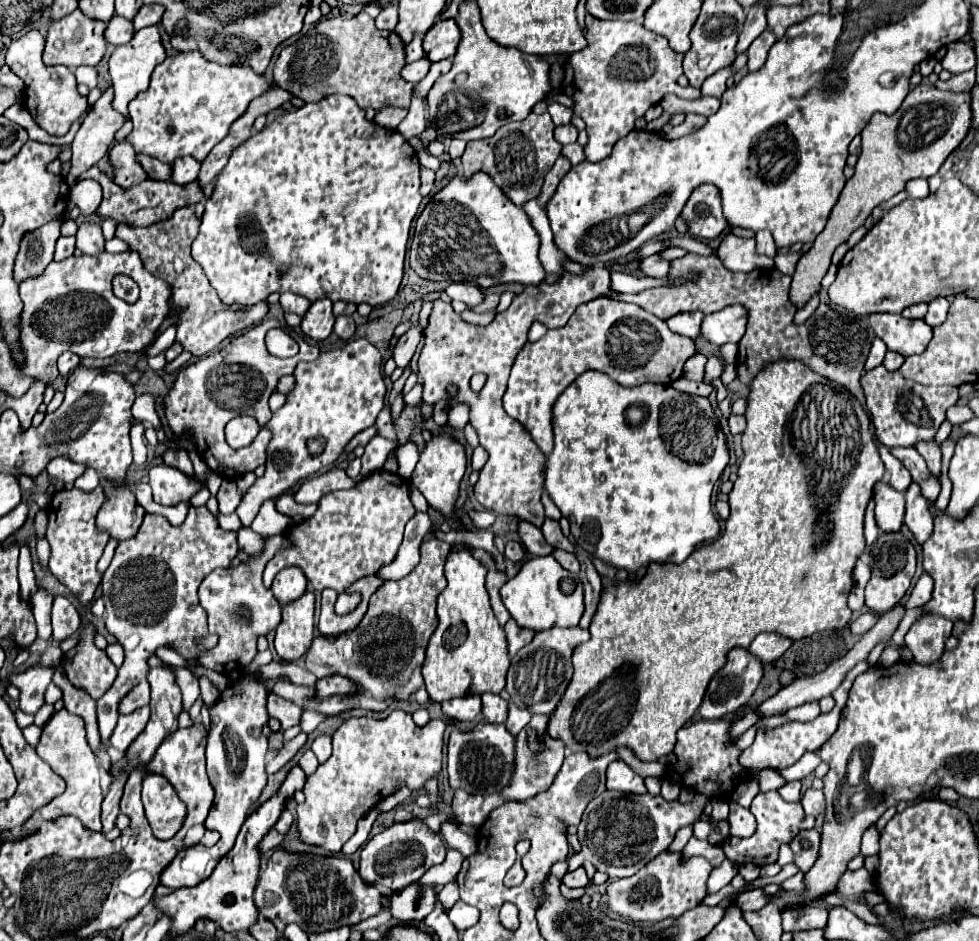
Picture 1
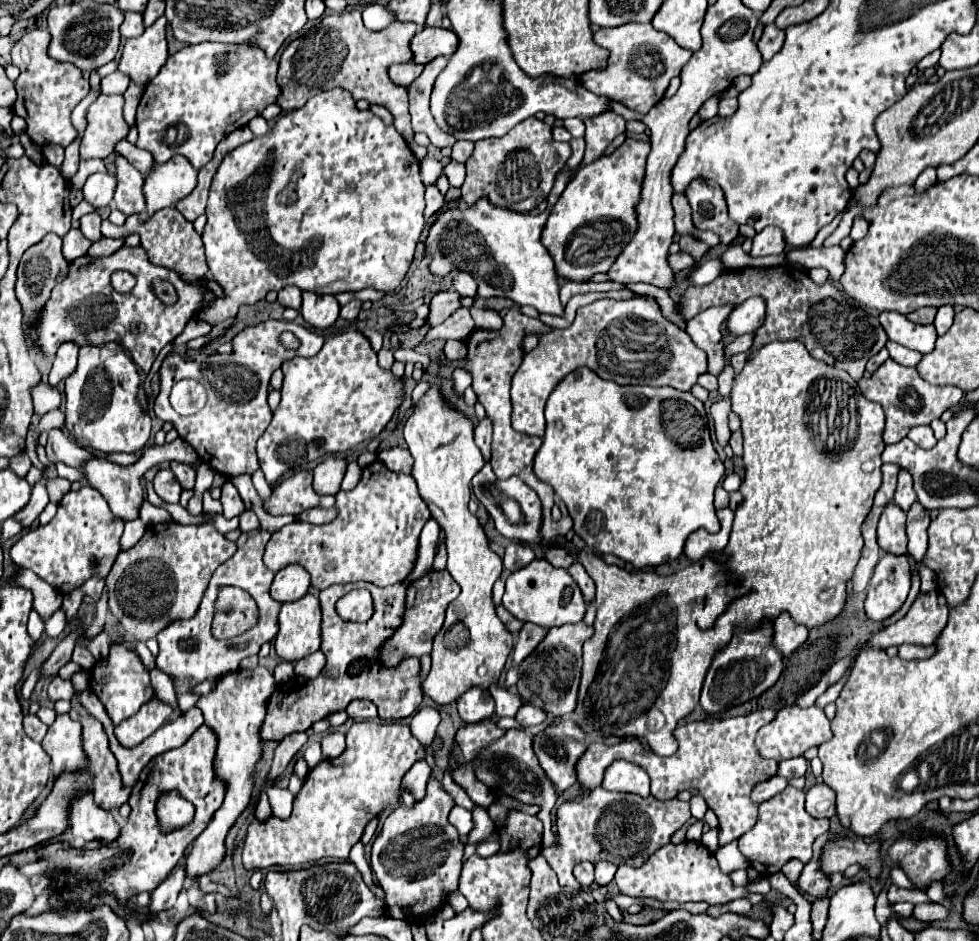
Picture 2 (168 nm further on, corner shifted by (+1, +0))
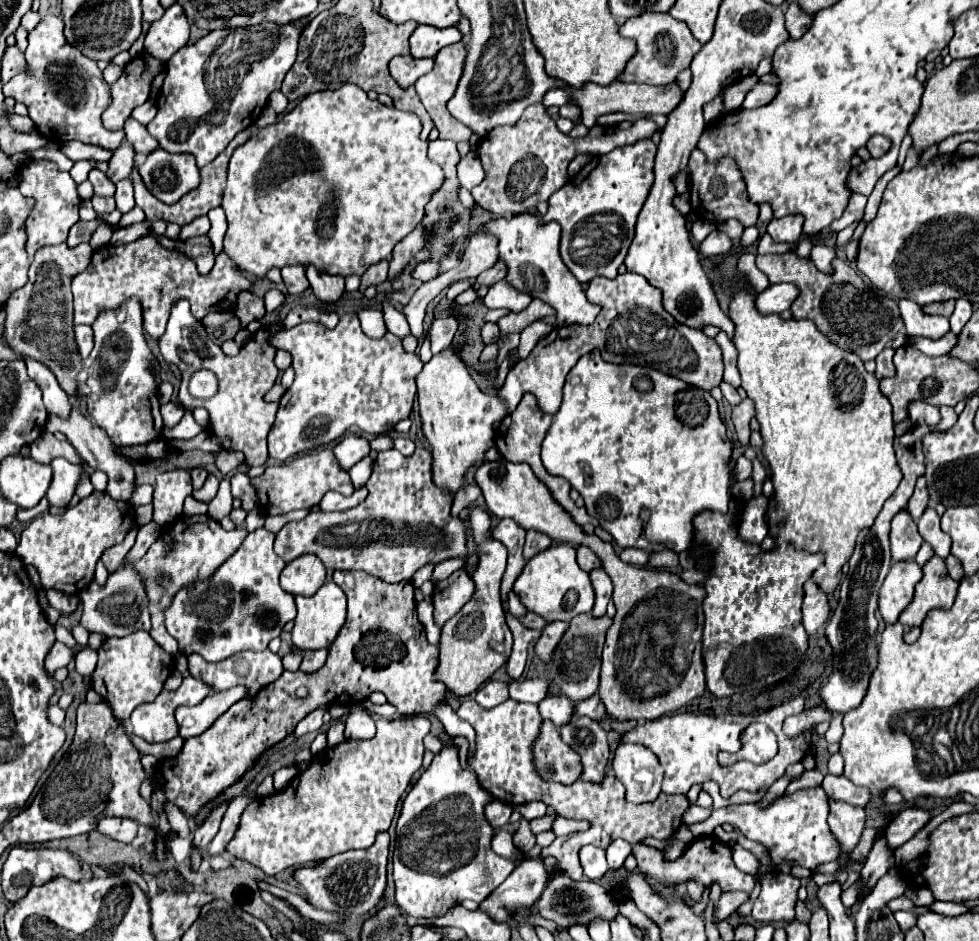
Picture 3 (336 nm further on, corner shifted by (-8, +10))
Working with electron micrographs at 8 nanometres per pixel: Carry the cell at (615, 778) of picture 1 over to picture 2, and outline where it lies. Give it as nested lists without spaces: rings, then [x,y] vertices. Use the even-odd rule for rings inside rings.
[[[615,760],[605,770],[603,788],[607,788],[607,790],[639,794],[639,796],[647,798],[651,794],[649,786],[651,786],[649,774],[629,760]]]

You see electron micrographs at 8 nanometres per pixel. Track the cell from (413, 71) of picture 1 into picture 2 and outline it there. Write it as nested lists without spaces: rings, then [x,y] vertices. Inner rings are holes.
[[[415,62],[389,66],[389,78],[391,78],[391,82],[397,84],[397,86],[403,86],[403,88],[407,88],[421,72],[423,72],[423,66],[415,64]]]

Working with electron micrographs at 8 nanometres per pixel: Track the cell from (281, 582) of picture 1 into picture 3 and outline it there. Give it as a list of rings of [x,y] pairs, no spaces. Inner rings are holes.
[[[302,554],[286,564],[280,574],[280,586],[294,596],[312,596],[324,584],[324,578],[324,564],[314,554]]]

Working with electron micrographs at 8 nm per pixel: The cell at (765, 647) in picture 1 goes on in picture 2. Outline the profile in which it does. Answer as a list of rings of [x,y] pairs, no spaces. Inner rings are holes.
[[[787,612],[775,618],[775,646],[779,646],[779,650],[785,656],[797,650],[807,638],[809,638],[807,626],[793,622],[793,618],[789,618]]]

